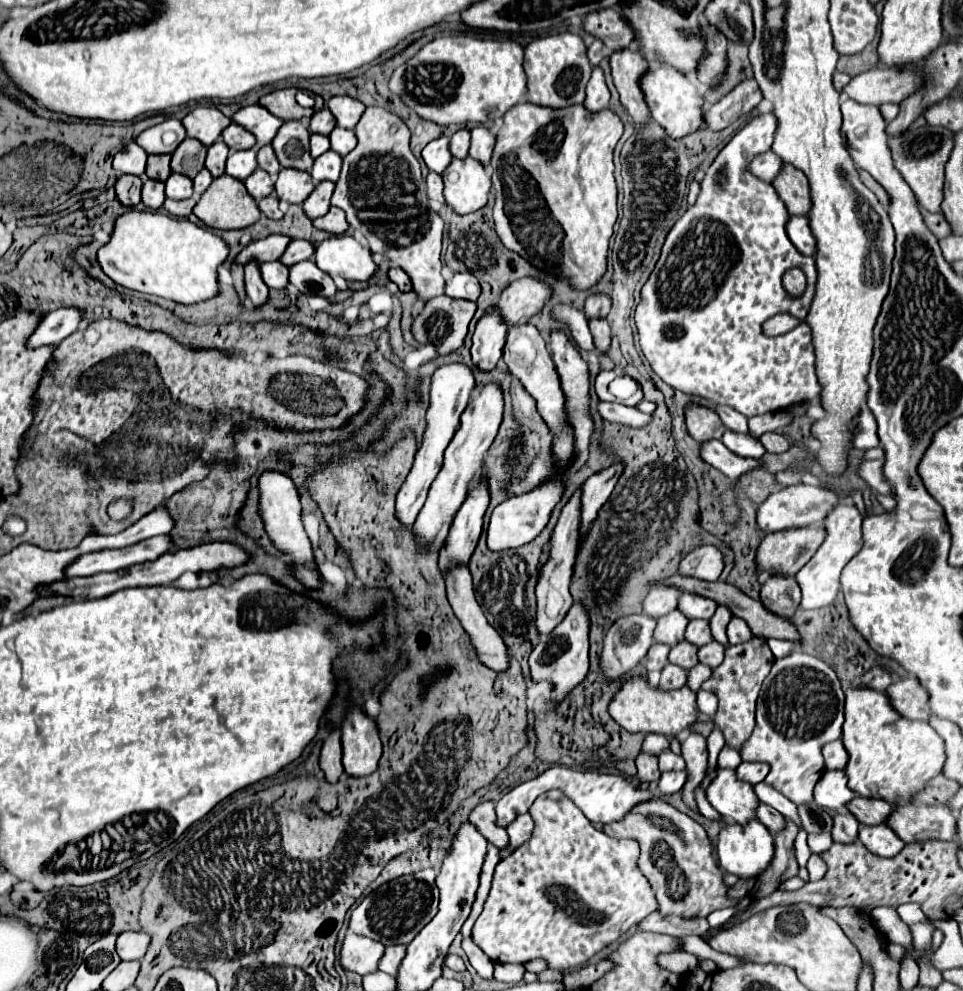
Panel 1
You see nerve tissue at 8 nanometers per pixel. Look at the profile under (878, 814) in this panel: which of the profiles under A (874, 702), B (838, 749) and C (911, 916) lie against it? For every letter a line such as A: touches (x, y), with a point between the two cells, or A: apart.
A: touches (876, 799)
B: apart
C: apart

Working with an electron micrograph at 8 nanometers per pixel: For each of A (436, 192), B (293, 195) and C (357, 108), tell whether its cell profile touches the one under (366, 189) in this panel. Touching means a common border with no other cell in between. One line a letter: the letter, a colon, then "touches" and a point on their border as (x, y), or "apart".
A: touches (426, 189)
B: apart
C: touches (359, 119)

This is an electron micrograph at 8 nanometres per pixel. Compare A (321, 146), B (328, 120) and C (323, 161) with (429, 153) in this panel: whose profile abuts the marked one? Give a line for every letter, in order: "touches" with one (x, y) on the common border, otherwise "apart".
A: apart
B: apart
C: apart

